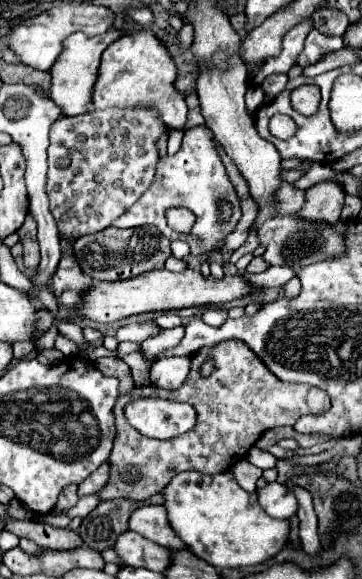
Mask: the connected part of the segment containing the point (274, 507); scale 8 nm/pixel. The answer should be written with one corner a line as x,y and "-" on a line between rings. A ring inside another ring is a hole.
279,482
267,484
263,490
257,490
259,504
265,508
265,512
273,518
291,518
297,514
297,498
293,492
289,492
287,486

